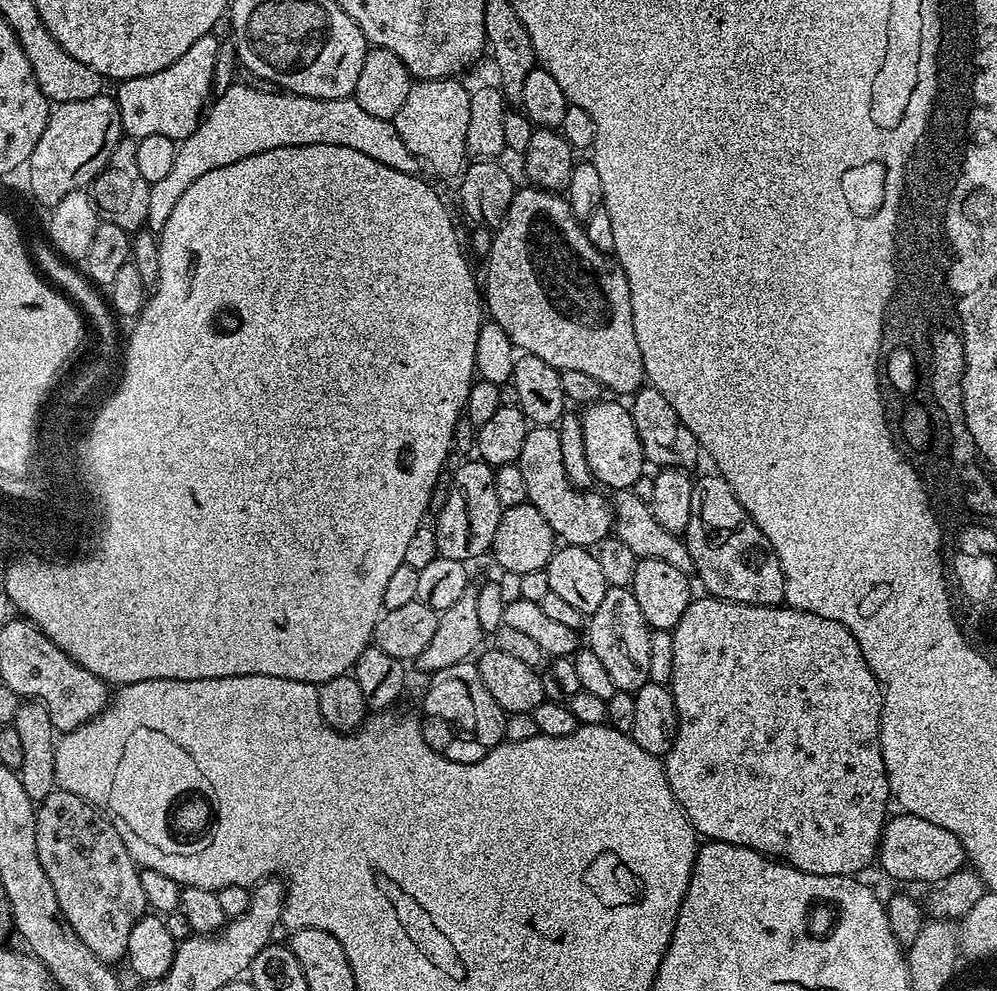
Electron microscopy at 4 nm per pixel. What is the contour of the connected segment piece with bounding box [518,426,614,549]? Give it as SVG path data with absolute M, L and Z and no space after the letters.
M529 427L518 465L526 481L528 503L535 506L546 522L550 522L552 531L564 544L577 544L579 548L591 549L613 535L612 500L599 496L595 490L581 490L571 484L563 466L561 443L555 427Z

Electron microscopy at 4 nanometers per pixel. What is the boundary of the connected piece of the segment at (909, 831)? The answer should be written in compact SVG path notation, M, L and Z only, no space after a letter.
M898 814L885 823L878 849L878 864L888 875L902 882L934 886L963 868L967 856L954 834L917 815Z

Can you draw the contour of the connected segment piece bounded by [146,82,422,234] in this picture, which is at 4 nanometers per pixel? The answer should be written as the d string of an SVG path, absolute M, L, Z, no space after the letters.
M235 82L224 94L211 101L200 127L190 134L190 138L179 141L170 174L151 185L147 231L159 234L164 229L174 206L178 206L178 198L182 198L182 194L186 194L186 190L202 178L202 174L210 174L210 170L230 166L230 162L242 162L242 158L282 146L350 146L382 162L382 166L390 166L399 172L416 174L421 171L421 159L406 148L393 121L362 110L354 98L319 100L309 96L293 96L283 90L268 91L272 92L259 92L248 84Z

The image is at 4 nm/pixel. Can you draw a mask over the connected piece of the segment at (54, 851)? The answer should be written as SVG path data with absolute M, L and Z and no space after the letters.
M57 790L39 801L34 839L38 841L38 862L42 862L46 878L50 878L50 886L54 886L54 894L58 894L58 906L62 906L62 914L66 914L66 922L74 926L74 934L78 934L104 964L119 965L128 955L130 932L149 911L149 906L142 890L141 869L130 850L126 850L126 842L122 842L118 830L114 830L105 813L78 794Z

